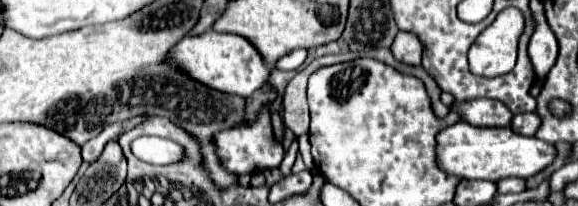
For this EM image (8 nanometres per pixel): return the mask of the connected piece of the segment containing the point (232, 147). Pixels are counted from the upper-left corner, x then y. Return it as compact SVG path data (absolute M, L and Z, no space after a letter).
M269 106L261 112L261 116L255 122L249 122L247 126L239 126L233 130L219 132L215 136L215 144L217 144L217 154L223 160L223 166L229 172L235 172L237 176L277 168L283 160L283 148L273 142L273 126L271 126L271 118L269 118Z

